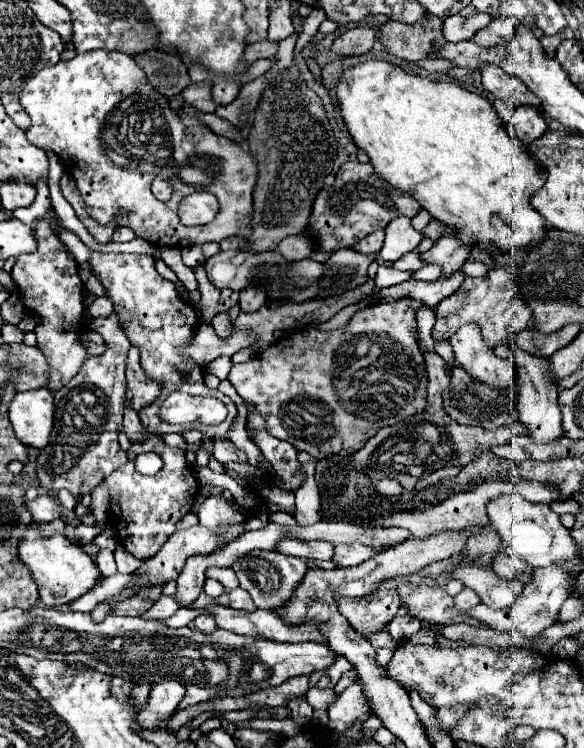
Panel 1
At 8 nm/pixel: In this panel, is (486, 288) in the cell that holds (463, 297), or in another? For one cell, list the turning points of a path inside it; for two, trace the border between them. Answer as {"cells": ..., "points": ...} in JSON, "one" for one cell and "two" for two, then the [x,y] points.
{"cells":"one","points":[[474,293]]}

